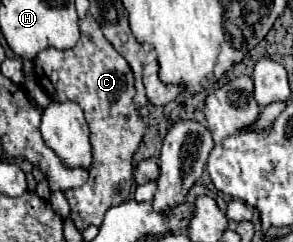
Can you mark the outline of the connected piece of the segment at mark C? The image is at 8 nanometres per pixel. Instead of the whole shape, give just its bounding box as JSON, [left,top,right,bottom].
[34,16,144,226]

